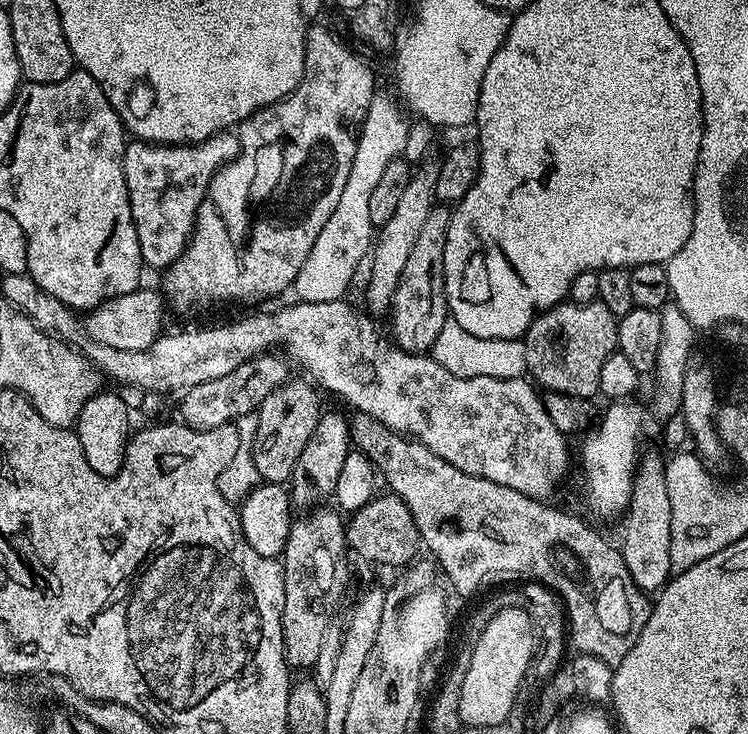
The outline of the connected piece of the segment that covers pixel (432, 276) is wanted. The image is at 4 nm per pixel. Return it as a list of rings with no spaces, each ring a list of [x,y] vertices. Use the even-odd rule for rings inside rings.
[[[437,206],[430,210],[430,215],[414,241],[414,250],[410,250],[402,278],[398,278],[390,309],[391,339],[395,347],[404,352],[427,353],[434,338],[438,338],[438,330],[442,330],[442,326],[450,318],[448,299],[444,293],[444,255],[446,234],[450,230],[451,221],[452,214],[447,207]]]

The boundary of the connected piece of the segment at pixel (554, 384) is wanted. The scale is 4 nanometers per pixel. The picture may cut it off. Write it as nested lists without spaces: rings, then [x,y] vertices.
[[[561,302],[555,308],[537,314],[522,337],[526,346],[527,375],[541,389],[550,392],[567,396],[595,397],[600,391],[602,362],[606,362],[606,358],[610,358],[610,354],[617,351],[617,323],[617,316],[610,314],[610,310],[606,310],[606,306],[598,302]]]

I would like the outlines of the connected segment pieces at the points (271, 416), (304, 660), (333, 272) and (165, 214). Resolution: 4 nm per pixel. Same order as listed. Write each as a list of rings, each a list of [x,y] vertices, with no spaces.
[[[290,380],[268,394],[257,408],[257,430],[252,456],[259,477],[265,483],[284,484],[291,479],[303,447],[317,428],[322,407],[318,398],[319,391],[313,385],[310,386]]]
[[[320,506],[293,523],[286,538],[284,566],[284,609],[282,610],[282,642],[289,669],[312,670],[318,652],[328,639],[332,615],[344,596],[348,584],[348,533],[346,520],[335,507]]]
[[[381,94],[373,95],[364,123],[359,125],[354,150],[354,162],[350,166],[350,178],[346,178],[346,186],[342,190],[342,198],[338,198],[338,206],[334,206],[334,214],[322,226],[322,234],[318,234],[318,242],[314,242],[314,250],[302,262],[302,270],[298,270],[298,278],[294,285],[295,299],[309,304],[310,302],[330,302],[341,299],[344,291],[352,284],[360,263],[365,263],[374,244],[374,229],[370,222],[370,193],[374,185],[382,179],[386,166],[390,162],[405,155],[408,146],[409,121],[400,117],[396,104]]]
[[[229,130],[226,132],[219,132],[210,138],[201,140],[199,144],[153,144],[142,140],[133,139],[131,142],[125,143],[124,146],[124,177],[126,178],[126,190],[130,198],[130,214],[132,221],[136,227],[138,234],[138,246],[140,247],[140,259],[145,265],[148,264],[152,268],[160,268],[159,270],[167,270],[169,266],[183,254],[185,248],[188,247],[188,239],[192,236],[192,227],[196,225],[196,215],[200,209],[200,203],[204,201],[205,196],[208,195],[208,187],[214,178],[214,174],[218,169],[230,163],[236,155],[240,153],[240,138],[235,131]]]

